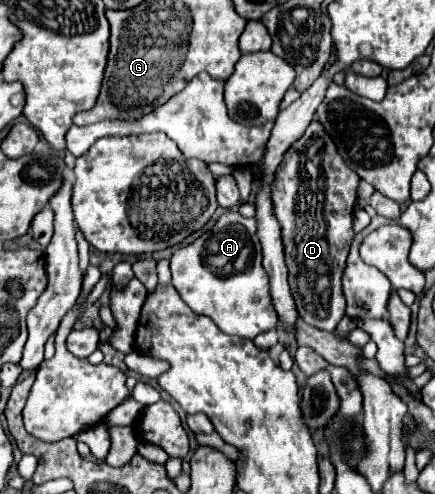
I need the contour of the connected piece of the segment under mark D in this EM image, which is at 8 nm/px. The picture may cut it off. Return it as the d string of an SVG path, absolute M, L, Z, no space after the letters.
M312 121L300 141L288 149L272 183L274 213L282 227L288 283L296 309L306 323L322 331L334 331L346 309L340 279L354 237L352 211L358 181L360 177L338 155L324 127Z

